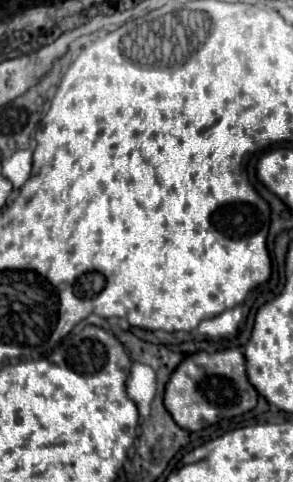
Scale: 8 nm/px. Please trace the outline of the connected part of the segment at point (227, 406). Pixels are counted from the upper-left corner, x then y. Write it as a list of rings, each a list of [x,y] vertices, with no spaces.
[[[240,348],[218,350],[214,354],[196,352],[186,356],[170,376],[164,392],[164,406],[184,430],[198,432],[206,426],[218,424],[224,418],[246,414],[256,406],[258,392],[246,378],[244,354]]]

